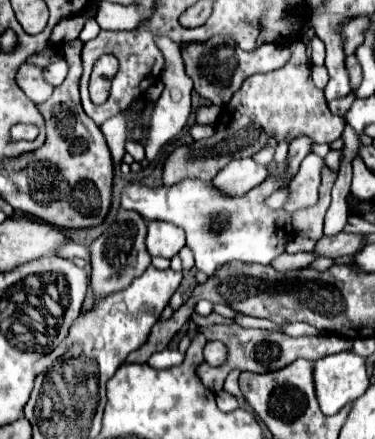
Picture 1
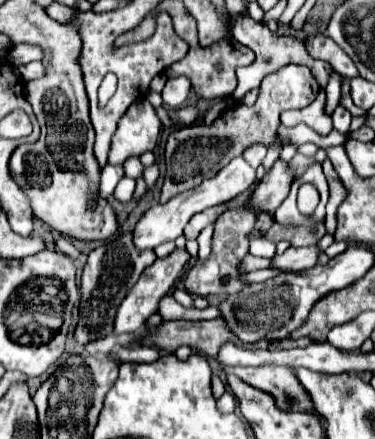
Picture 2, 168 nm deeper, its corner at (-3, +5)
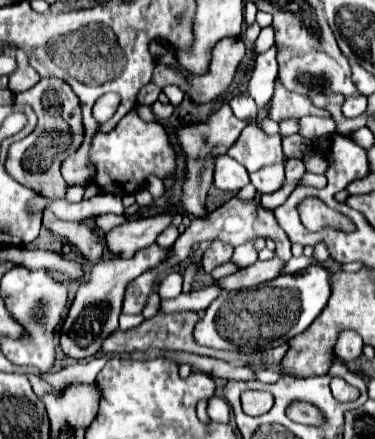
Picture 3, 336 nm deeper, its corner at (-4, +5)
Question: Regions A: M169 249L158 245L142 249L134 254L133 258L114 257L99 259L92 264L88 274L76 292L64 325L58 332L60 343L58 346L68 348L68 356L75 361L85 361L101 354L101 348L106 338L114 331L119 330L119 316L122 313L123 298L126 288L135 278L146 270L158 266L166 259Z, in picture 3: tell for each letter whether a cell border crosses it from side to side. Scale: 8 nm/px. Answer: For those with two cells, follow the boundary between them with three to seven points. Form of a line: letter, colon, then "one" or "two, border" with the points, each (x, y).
A: one

